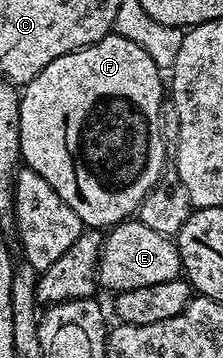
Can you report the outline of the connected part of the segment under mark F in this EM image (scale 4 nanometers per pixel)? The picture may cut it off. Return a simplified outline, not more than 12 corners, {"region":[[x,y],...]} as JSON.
{"region":[[110,34],[24,85],[19,142],[86,229],[167,163],[167,84]]}

